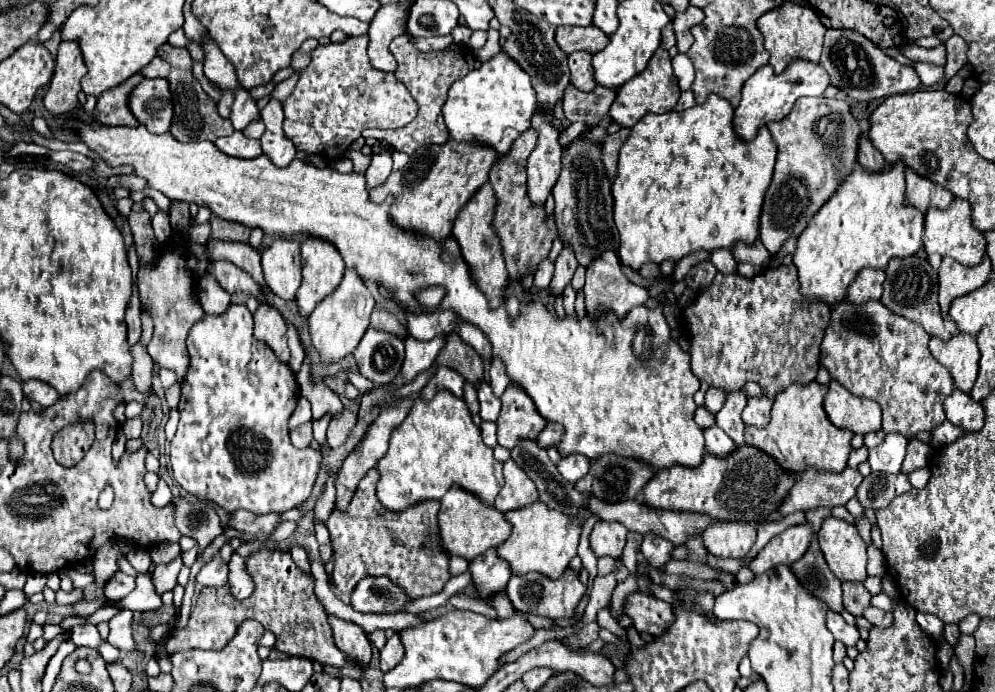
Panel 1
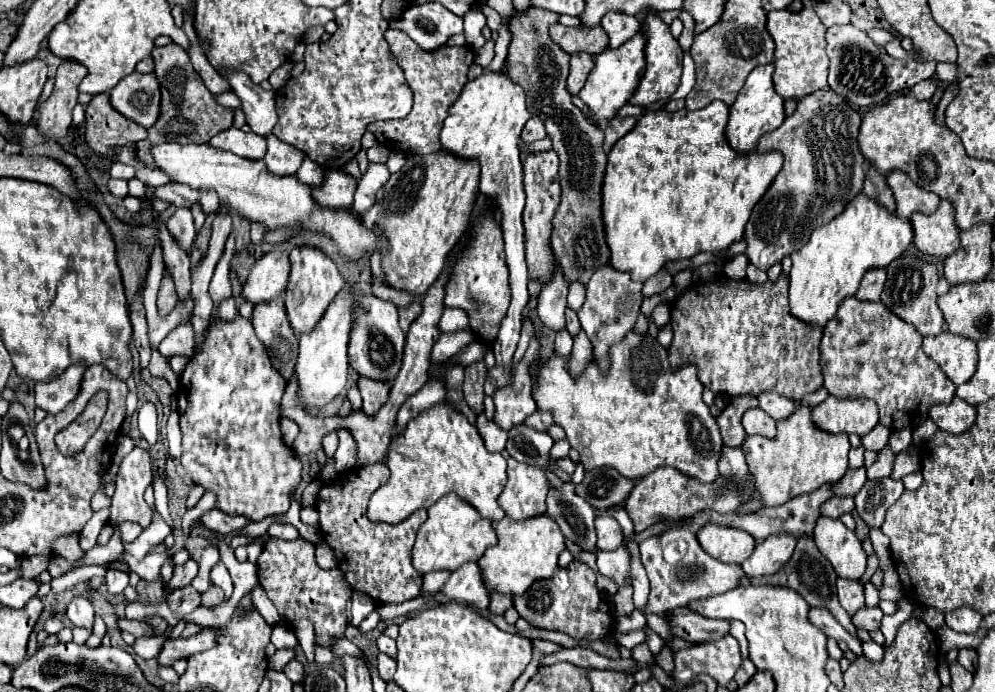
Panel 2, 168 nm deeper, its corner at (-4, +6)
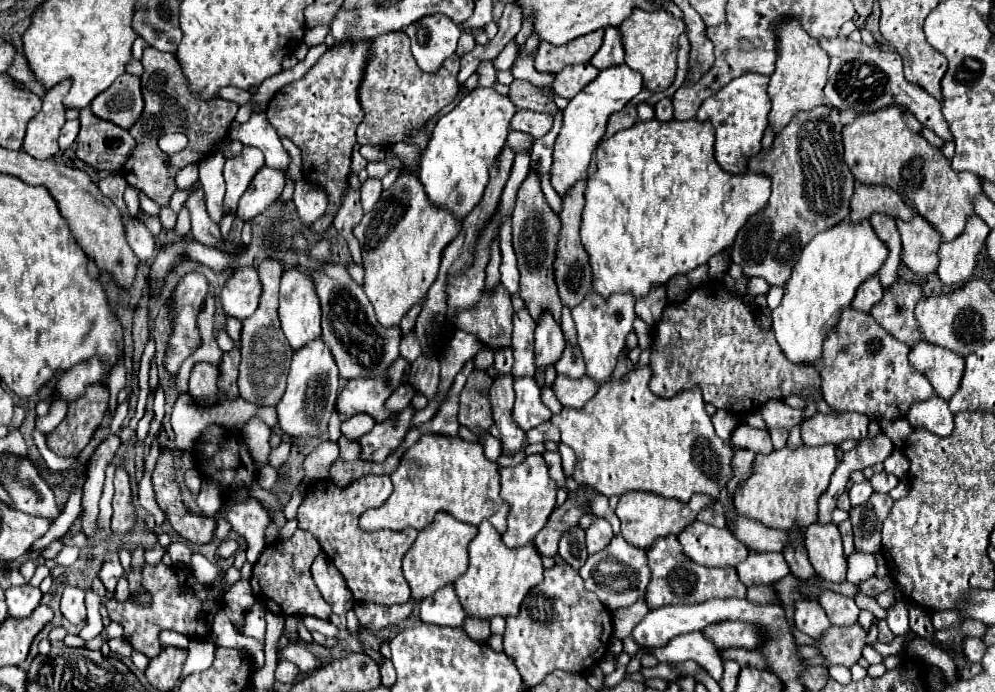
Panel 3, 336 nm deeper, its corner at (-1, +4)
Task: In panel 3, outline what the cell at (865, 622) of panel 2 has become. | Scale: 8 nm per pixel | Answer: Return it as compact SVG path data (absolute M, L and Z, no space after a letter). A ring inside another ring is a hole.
M855 623L851 627L829 627L823 635L819 649L827 657L827 665L839 663L851 667L861 657L861 649L865 647L867 631Z

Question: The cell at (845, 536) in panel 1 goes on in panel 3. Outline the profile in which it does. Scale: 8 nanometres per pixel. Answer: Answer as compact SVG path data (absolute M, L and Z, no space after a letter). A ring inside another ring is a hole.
M835 523L809 525L805 531L805 545L809 561L819 577L833 583L847 581L847 557L843 553L841 533Z

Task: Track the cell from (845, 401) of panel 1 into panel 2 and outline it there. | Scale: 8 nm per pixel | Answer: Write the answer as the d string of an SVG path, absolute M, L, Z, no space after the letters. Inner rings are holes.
M828 397L812 409L812 419L826 433L856 433L862 437L878 425L878 407L870 399L838 401Z

